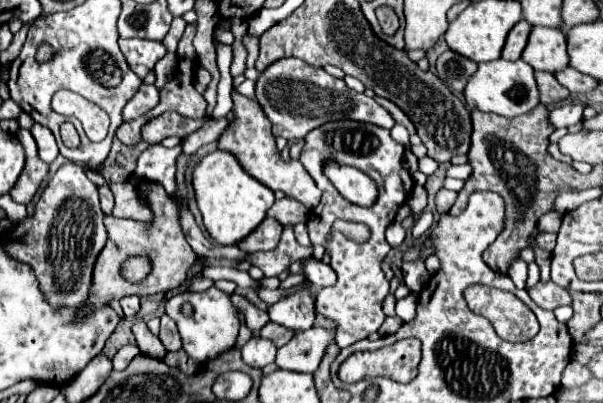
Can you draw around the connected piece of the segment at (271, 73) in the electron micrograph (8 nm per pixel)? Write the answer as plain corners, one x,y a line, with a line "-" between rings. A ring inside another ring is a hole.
295,57
279,59
261,73
261,77
255,83
255,99
265,111
265,115
271,119
273,135
285,137
287,141
303,139
311,129
335,119
365,121
379,125
383,129
391,129
395,125
393,117
375,99
367,97
365,93
349,89
343,79
331,77
325,69
311,67
-
339,83
341,83
341,93
339,93

